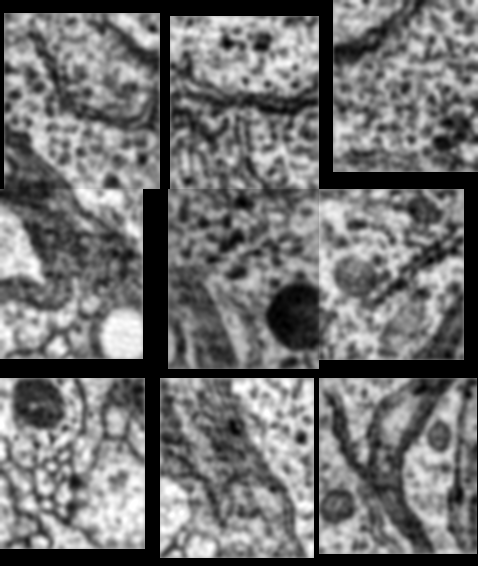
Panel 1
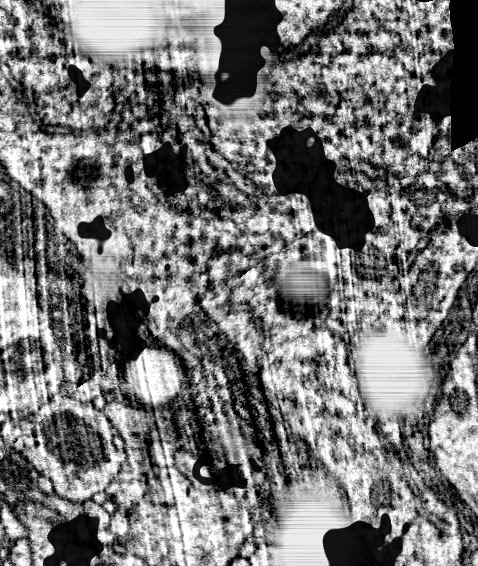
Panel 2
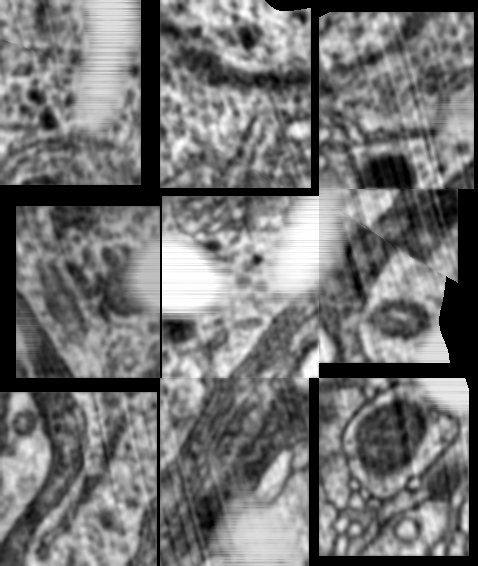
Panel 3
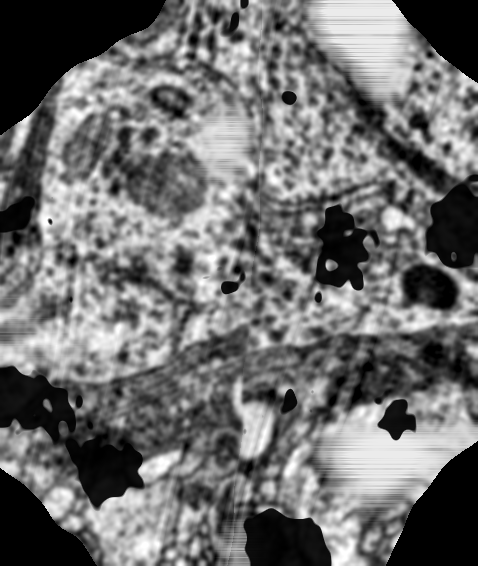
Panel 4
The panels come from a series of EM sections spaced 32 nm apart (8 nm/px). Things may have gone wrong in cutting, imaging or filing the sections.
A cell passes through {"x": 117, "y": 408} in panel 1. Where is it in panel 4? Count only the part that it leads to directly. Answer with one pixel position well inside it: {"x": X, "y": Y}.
{"x": 190, "y": 460}

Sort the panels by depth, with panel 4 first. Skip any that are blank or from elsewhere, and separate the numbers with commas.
4, 3, 2, 1

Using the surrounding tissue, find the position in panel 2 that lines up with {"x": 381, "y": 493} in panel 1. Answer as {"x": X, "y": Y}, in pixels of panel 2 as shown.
{"x": 418, "y": 470}

